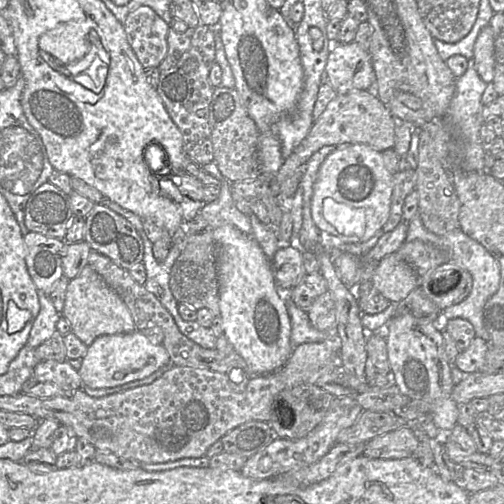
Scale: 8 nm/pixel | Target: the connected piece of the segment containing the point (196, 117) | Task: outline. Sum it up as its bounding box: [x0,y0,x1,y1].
[156,22,217,165]

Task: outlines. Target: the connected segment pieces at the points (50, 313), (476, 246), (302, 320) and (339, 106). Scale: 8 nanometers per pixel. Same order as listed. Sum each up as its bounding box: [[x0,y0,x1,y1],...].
[[26,290,61,348],[406,211,500,342],[285,298,333,348],[270,90,395,197]]

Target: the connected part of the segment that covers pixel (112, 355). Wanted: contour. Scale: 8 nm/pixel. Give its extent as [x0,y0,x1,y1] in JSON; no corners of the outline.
[78,330,170,389]

